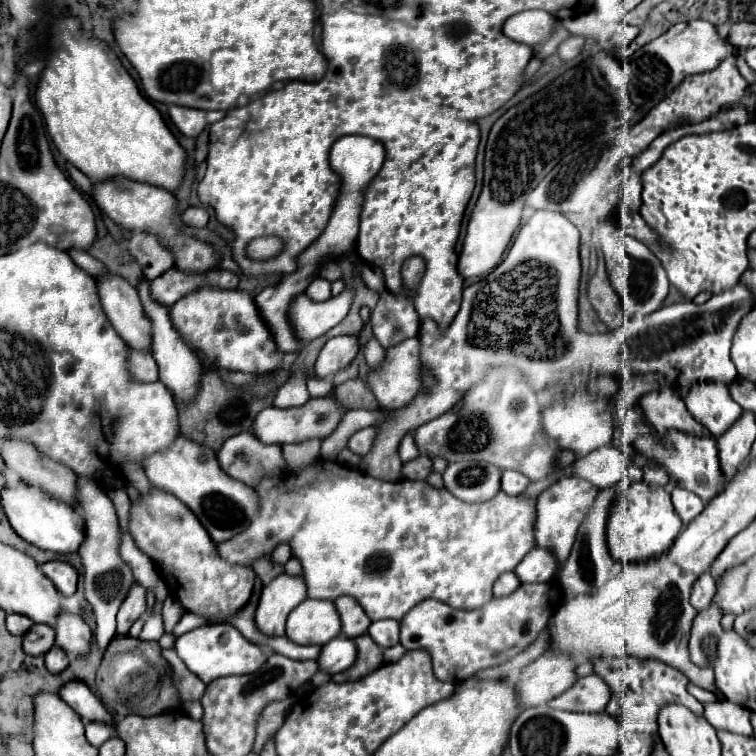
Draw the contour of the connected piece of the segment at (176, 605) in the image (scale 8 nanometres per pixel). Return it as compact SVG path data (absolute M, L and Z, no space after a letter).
M164 602L162 604L162 620L164 620L164 632L170 634L180 616L184 614L184 608L180 602Z

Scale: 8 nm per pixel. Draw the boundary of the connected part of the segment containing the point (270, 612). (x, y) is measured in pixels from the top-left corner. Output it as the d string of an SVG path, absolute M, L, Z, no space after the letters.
M280 574L264 586L258 608L256 626L264 636L284 636L288 614L306 598L306 584L300 576Z

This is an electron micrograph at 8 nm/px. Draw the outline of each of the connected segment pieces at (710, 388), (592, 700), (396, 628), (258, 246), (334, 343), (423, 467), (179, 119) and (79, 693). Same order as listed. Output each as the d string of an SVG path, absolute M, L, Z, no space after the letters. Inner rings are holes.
M696 384L686 394L686 406L694 420L712 436L722 436L744 412L728 394L724 384Z
M588 674L578 678L564 694L550 700L550 706L570 712L602 712L608 702L610 688L606 682L596 674Z
M376 620L368 628L368 636L380 648L396 646L398 644L398 634L400 634L400 622L398 620Z
M262 236L262 238L254 238L248 248L246 254L252 260L270 260L274 256L278 256L278 252L282 252L284 242L278 236Z
M336 336L326 342L326 346L320 350L318 360L314 364L316 378L324 378L328 374L336 374L344 366L348 366L354 356L360 350L360 338L358 336Z
M418 456L402 466L402 476L408 480L426 480L430 472L432 472L432 460L428 460L428 456Z
M170 106L168 108L170 120L174 122L174 126L178 128L178 132L182 136L190 136L196 138L200 136L200 132L206 128L206 112L202 110L194 110L194 108L182 108L182 106Z
M70 680L70 684L62 686L62 692L58 694L70 708L74 708L82 716L82 720L112 720L100 698L86 684L82 684L82 680Z

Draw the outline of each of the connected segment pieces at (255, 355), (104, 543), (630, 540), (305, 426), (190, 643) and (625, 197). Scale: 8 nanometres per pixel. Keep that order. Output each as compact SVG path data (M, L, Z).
M200 288L180 298L170 308L170 316L182 338L206 354L220 370L238 370L252 374L270 374L276 370L280 352L270 336L268 326L262 322L258 308L248 292Z
M78 476L78 512L86 520L86 536L82 542L82 548L78 550L84 566L84 596L88 604L94 610L96 616L96 632L94 642L100 648L100 652L106 650L108 642L116 634L116 612L120 604L124 602L130 586L134 584L130 568L120 560L118 556L118 542L120 542L120 528L118 528L118 516L114 510L112 500L108 498L104 488L98 488L98 484L90 484L90 480L82 480Z
M640 480L632 482L630 494L634 496L622 496L614 502L606 528L610 554L624 566L662 556L664 552L668 552L670 544L674 544L676 536L682 532L682 520L676 516L670 496L664 488L650 492L648 484Z
M312 398L300 408L286 408L286 410L276 408L276 406L268 406L254 418L254 430L250 430L250 432L254 436L258 436L258 440L262 440L264 444L278 444L278 446L302 442L308 438L324 440L326 436L330 436L336 430L344 412L346 410L332 398Z
M206 624L182 634L176 640L174 650L178 652L180 660L190 668L190 672L194 672L204 684L210 684L212 680L230 674L250 674L266 662L266 654L262 654L260 646L246 640L234 626L222 624Z
M642 172L632 174L632 176L622 184L622 202L624 202L624 206L628 206L630 210L638 210L640 204L642 204L642 198L640 198L640 192L642 192L640 176L642 176Z

